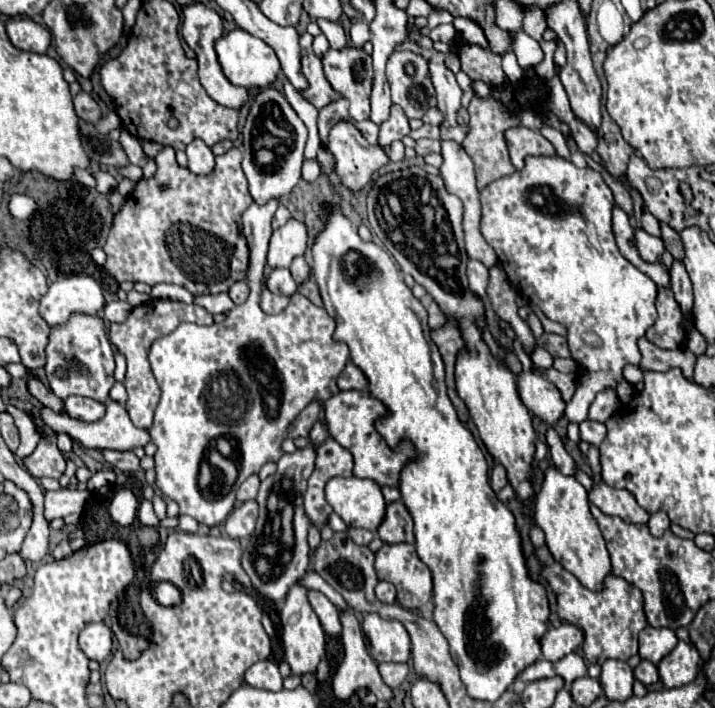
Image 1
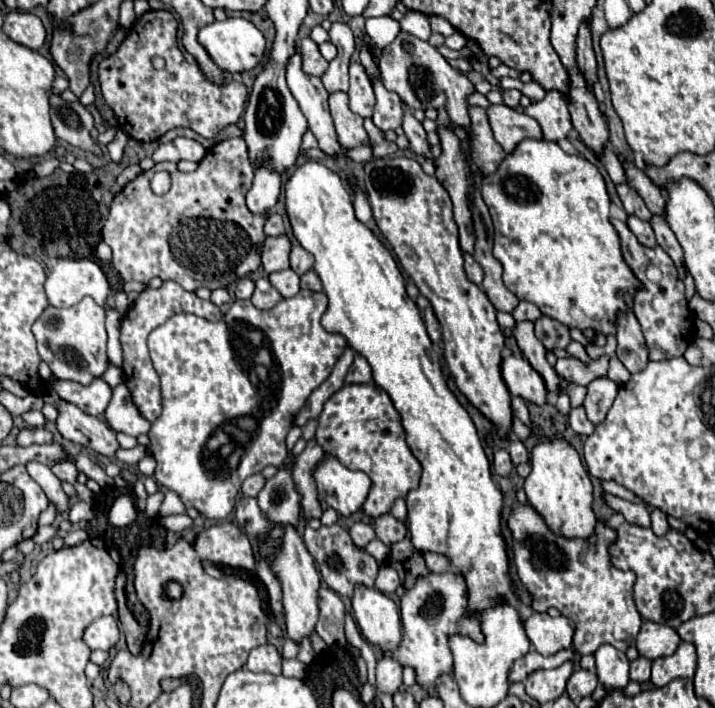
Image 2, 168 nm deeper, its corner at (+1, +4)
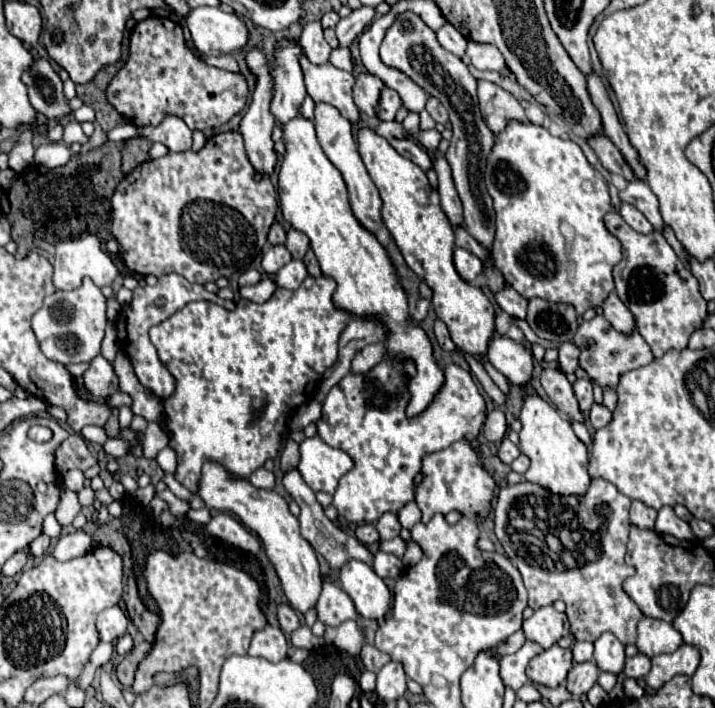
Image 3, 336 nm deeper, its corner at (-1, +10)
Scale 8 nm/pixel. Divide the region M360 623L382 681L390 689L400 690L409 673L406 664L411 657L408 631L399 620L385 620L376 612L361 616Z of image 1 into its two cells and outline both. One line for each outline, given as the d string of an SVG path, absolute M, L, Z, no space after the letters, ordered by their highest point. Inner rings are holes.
M376 612L360 618L369 654L377 663L406 663L411 657L408 631L399 620L385 620Z
M383 662L378 663L378 670L382 681L386 683L390 689L400 690L401 686L407 678L408 666L406 663Z

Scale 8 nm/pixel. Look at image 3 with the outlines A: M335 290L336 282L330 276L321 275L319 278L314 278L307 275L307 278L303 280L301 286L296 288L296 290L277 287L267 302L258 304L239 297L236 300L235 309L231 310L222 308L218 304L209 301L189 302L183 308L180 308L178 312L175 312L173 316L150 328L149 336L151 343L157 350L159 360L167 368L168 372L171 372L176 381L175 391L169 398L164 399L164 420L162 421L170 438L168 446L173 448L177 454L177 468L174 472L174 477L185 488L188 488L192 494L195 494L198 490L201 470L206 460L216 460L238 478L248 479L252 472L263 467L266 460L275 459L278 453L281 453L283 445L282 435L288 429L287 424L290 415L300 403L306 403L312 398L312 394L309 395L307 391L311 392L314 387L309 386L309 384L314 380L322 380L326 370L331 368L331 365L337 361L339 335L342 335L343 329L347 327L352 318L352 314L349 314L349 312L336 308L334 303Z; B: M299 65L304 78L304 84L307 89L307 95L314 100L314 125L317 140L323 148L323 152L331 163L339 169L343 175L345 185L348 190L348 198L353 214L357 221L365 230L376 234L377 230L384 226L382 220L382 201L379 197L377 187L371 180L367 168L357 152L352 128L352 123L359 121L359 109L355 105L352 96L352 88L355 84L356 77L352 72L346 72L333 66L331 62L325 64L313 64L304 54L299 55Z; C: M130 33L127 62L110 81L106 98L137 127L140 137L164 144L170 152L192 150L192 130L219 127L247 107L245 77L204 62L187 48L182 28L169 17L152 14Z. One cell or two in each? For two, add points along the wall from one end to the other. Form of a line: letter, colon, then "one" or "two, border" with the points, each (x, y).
A: one
B: two, border (316, 103), (324, 102), (334, 106), (351, 123)
C: two, border (137, 127), (147, 124), (155, 125), (166, 114), (174, 114), (191, 130)

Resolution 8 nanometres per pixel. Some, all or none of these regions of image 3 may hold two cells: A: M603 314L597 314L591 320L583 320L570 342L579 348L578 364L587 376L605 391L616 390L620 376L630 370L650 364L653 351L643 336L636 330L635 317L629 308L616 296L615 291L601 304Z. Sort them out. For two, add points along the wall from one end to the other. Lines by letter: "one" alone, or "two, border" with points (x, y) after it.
A: two, border (602, 314), (620, 331), (628, 332), (633, 328), (635, 329)

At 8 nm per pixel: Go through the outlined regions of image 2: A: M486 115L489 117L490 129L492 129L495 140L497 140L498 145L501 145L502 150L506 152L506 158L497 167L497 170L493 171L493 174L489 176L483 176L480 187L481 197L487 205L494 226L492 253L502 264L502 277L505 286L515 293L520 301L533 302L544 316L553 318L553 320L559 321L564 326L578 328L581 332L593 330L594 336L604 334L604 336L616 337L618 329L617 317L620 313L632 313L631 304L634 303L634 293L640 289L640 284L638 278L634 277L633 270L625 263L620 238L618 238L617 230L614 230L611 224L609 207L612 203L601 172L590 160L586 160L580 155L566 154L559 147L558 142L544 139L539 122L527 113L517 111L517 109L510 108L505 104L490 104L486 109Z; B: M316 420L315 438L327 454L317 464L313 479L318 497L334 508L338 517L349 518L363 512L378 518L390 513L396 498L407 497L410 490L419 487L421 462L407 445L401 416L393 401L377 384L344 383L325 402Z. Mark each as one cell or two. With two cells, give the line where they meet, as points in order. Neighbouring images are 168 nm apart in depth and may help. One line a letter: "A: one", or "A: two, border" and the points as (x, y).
A: two, border (543, 139), (526, 137), (506, 155)
B: two, border (327, 454), (336, 457), (349, 469), (363, 471), (370, 479), (370, 490), (362, 511)

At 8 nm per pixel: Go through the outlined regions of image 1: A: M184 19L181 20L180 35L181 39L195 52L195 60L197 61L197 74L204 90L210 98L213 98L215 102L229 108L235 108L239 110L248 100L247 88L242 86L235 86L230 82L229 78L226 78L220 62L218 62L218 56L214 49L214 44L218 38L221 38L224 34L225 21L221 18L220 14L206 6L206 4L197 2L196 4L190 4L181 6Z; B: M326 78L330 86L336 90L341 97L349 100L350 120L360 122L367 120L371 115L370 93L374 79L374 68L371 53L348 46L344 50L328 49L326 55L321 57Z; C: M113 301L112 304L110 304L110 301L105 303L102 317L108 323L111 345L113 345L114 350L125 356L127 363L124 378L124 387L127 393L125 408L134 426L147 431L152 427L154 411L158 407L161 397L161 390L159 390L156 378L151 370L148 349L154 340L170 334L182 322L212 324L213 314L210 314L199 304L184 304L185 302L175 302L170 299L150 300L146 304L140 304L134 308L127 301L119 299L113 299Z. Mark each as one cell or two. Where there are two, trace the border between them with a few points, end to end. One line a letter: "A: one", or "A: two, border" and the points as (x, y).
A: one
B: one
C: two, border (133, 308), (121, 323), (110, 322), (108, 324)

